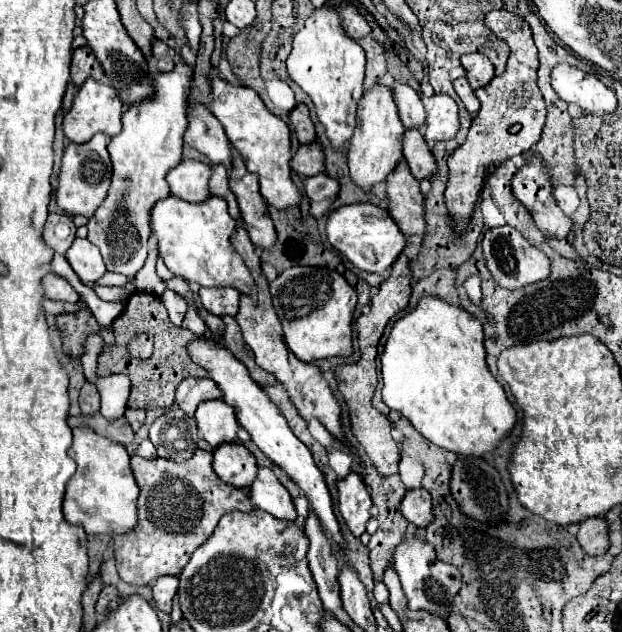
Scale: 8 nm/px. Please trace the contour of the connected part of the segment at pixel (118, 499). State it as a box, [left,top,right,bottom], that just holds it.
[62,428,140,534]

